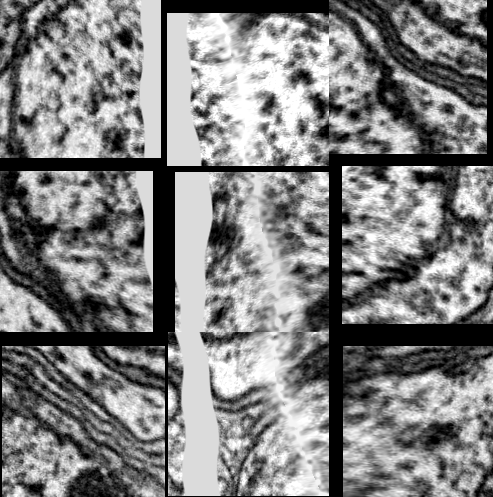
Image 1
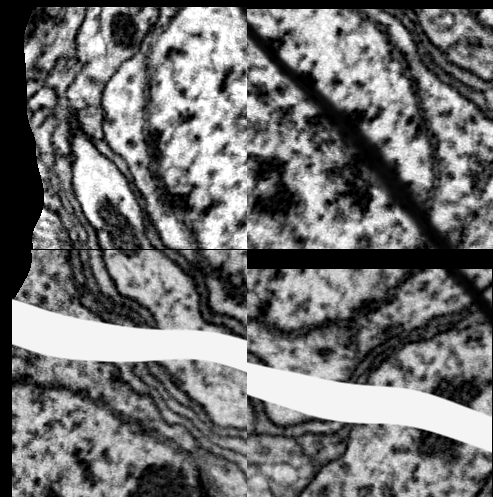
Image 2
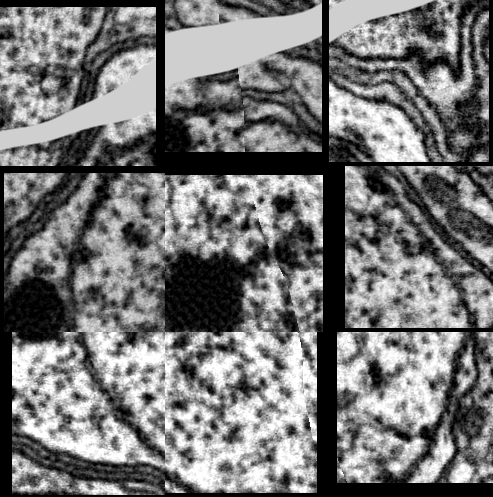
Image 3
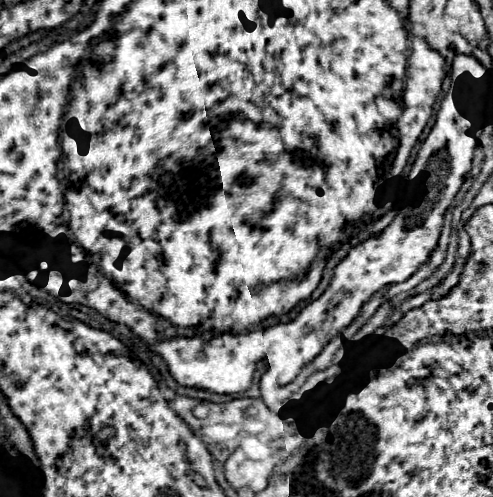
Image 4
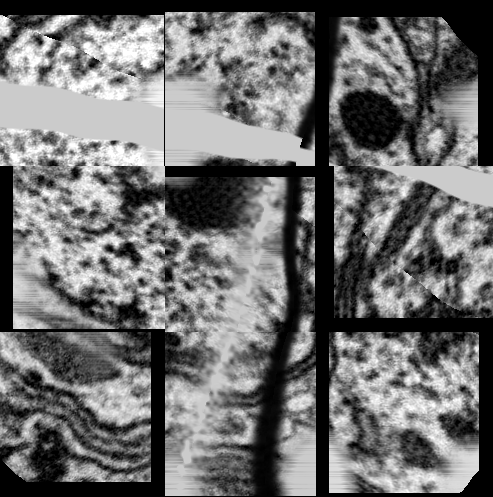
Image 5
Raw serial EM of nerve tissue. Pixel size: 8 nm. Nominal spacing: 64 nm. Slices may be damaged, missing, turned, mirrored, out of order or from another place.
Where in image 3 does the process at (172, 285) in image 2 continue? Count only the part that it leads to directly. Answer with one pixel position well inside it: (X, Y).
(394, 141)

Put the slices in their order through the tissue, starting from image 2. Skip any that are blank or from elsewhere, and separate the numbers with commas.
2, 1, 4, 5, 3

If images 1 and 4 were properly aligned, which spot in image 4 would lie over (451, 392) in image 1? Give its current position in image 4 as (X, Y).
(57, 339)

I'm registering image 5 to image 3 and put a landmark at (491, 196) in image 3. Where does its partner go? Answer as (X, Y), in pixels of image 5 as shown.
(21, 387)

